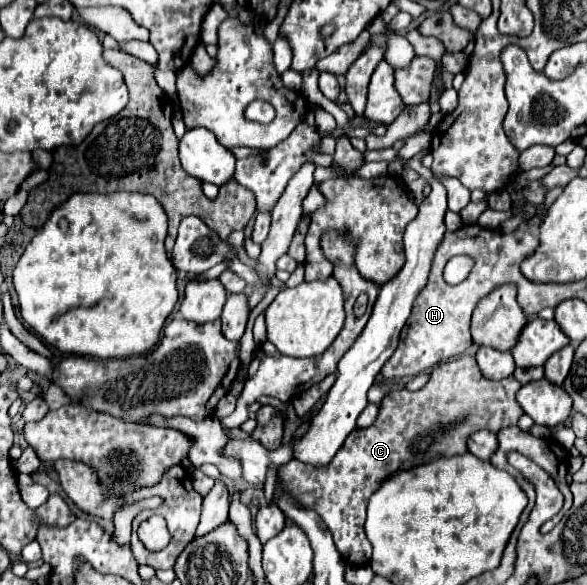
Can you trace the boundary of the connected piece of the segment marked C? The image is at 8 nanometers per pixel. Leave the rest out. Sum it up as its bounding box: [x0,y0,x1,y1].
[280,355,522,563]

